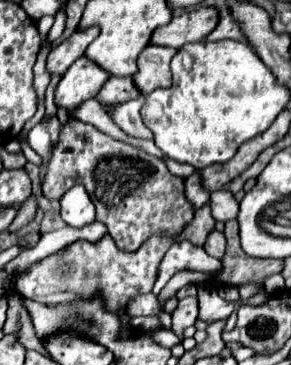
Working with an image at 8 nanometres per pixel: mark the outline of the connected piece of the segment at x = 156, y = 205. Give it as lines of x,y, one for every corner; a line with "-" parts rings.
75,118
63,130
59,144
53,150
43,182
43,194
61,198
71,184
83,184
87,188
97,206
97,220
107,226
115,244
127,252
137,250
159,230
181,230
195,214
191,202
183,194
185,178
173,176
161,158
117,142
95,126

